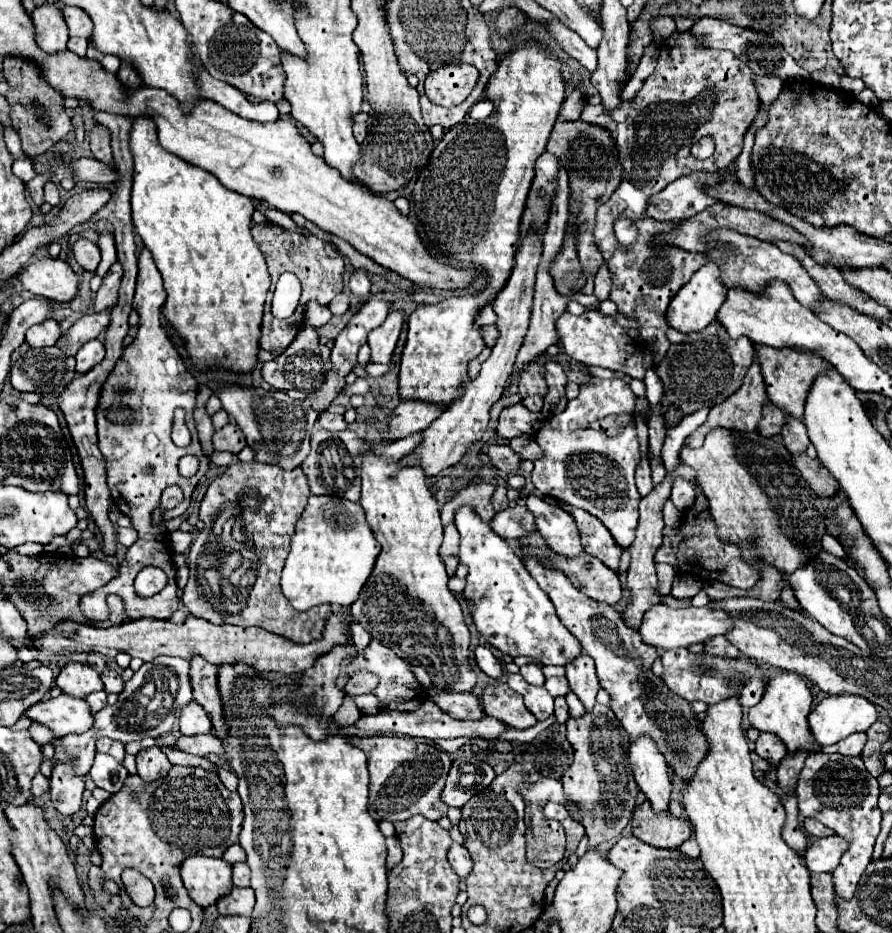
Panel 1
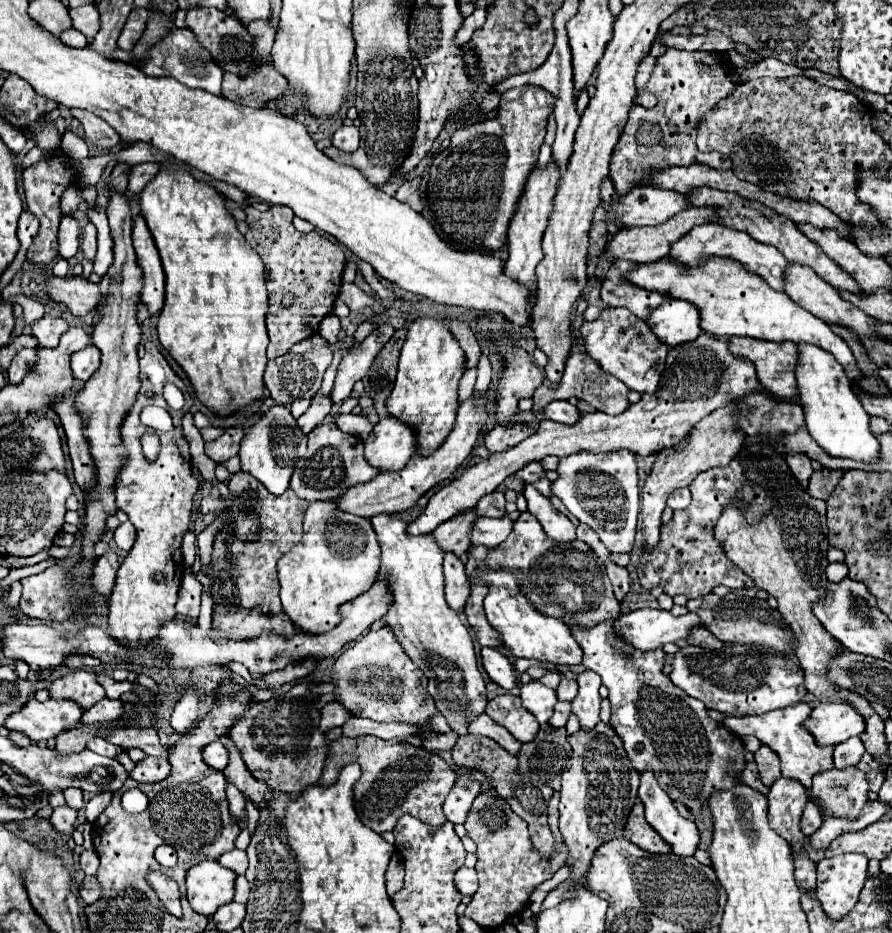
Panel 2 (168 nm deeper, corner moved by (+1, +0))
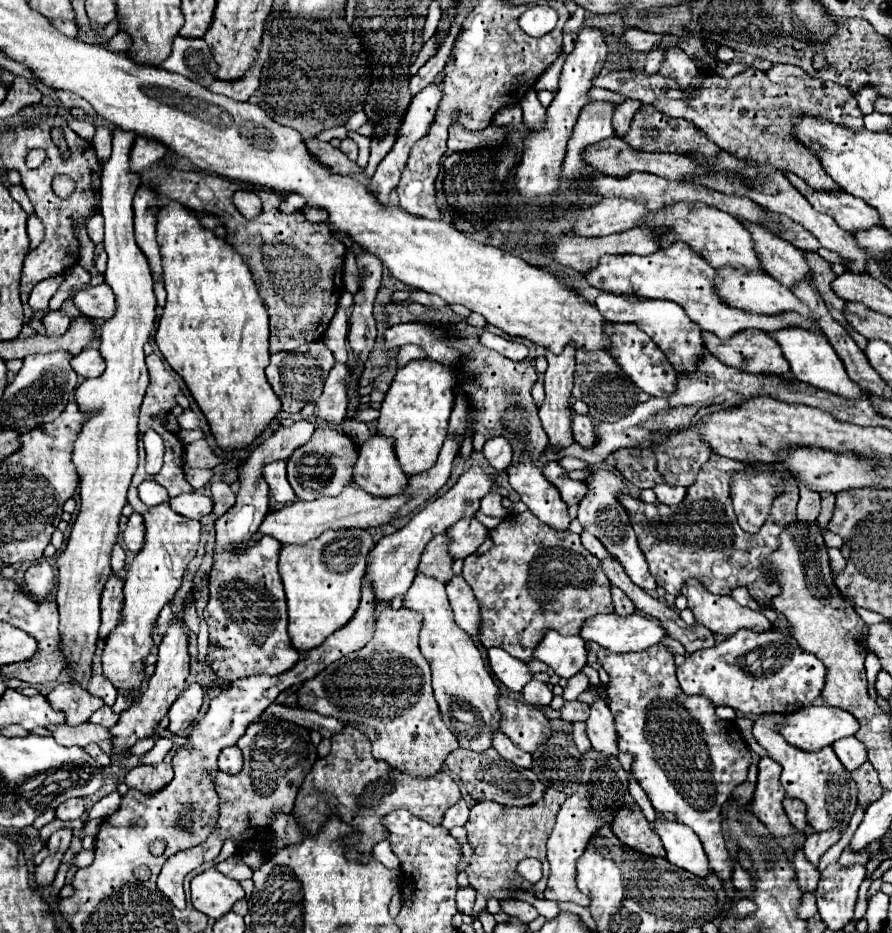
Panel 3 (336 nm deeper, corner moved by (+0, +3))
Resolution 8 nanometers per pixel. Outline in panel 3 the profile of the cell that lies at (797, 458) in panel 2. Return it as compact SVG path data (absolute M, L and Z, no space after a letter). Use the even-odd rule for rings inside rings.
M802 482L800 488L800 502L798 502L798 522L802 524L814 524L820 514L820 494L810 492Z

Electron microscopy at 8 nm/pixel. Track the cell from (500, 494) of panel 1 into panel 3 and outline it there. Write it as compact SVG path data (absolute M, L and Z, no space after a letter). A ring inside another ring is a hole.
M486 494L482 498L482 508L480 508L486 516L496 516L496 518L506 518L508 510L502 506L502 496L500 494Z

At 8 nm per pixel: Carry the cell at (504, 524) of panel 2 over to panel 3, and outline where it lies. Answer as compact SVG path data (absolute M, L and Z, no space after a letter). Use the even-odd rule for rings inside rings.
M466 518L456 522L446 530L448 536L448 548L452 560L466 558L478 550L478 546L486 540L488 530L474 518Z

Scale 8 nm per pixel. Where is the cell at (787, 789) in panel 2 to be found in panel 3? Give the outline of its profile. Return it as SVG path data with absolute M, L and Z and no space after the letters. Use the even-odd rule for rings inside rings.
M798 850L796 856L794 856L794 862L792 862L792 868L796 870L796 878L798 878L798 888L802 894L806 892L814 892L816 886L818 886L818 880L820 880L820 872L818 868L814 868L806 858L804 858L804 852Z

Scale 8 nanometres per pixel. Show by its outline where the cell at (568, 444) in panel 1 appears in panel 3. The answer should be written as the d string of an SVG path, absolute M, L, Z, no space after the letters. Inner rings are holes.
M598 468L598 470L592 470L592 474L590 474L590 478L586 482L588 482L588 494L582 498L580 508L578 508L580 524L584 526L584 530L594 534L604 544L608 554L622 564L624 572L632 578L634 584L644 586L644 590L656 590L658 588L656 578L648 572L648 564L646 564L644 554L638 548L634 530L630 526L630 520L628 520L628 512L616 500L616 492L628 492L628 488L624 486L620 474L614 472L614 470Z

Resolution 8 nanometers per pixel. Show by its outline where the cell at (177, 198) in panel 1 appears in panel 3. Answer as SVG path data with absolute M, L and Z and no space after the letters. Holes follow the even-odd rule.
M170 202L158 214L158 244L164 268L164 288L168 292L164 312L156 330L156 344L164 360L172 366L176 374L186 382L192 398L200 406L216 444L224 452L234 452L250 446L256 436L260 436L270 420L280 412L280 400L270 388L264 368L268 366L268 314L262 304L252 274L244 260L230 248L222 238L214 236L212 230L204 230L198 224L198 216L178 202Z

